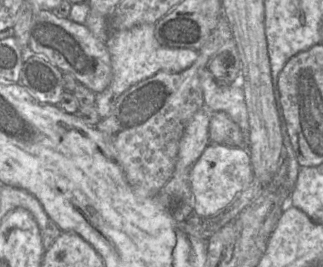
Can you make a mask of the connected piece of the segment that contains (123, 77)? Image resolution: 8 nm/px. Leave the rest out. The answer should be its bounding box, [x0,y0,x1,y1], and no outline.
[95,24,198,119]

